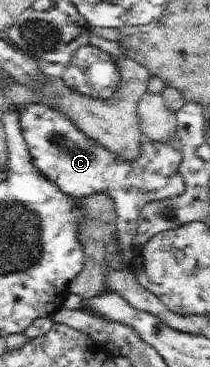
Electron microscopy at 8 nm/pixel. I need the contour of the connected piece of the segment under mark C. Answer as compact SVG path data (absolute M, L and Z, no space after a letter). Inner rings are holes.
M28 103L24 108L20 108L18 113L31 163L50 182L57 185L60 191L76 199L103 192L113 201L117 214L114 238L119 247L121 262L123 265L128 263L137 251L133 241L144 206L154 200L174 198L185 190L185 182L179 171L182 143L177 132L174 132L172 140L166 142L150 140L143 135L140 138L140 154L134 162L118 156L86 136L68 116L47 103Z

